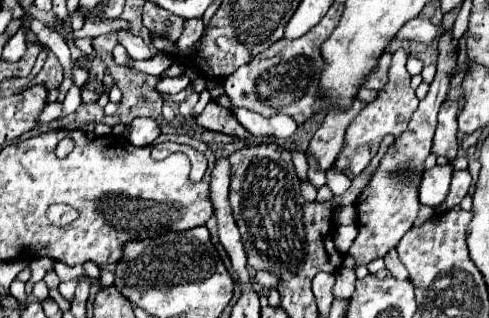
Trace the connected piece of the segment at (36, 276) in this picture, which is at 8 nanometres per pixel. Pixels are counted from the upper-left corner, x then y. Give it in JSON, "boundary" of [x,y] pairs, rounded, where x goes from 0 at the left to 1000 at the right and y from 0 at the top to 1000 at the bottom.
{"boundary":[[[78,808],[61,827],[61,846],[65,846],[65,890],[78,890],[90,877],[94,852],[102,852],[110,840],[110,814],[102,808]]]}

